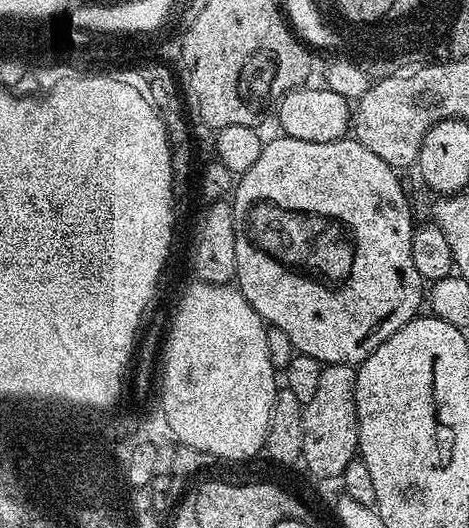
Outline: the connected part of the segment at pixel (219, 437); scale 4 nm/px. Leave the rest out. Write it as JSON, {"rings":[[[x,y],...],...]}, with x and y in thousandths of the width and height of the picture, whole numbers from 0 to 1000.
{"rings":[[[418,532],[390,557],[382,581],[352,625],[343,650],[343,691],[354,706],[350,752],[337,761],[352,777],[362,809],[384,837],[414,839],[482,862],[529,862],[542,869],[563,850],[569,813],[586,763],[591,703],[574,682],[574,652],[565,652],[569,617],[552,593],[522,568],[499,540],[458,542]]]}

